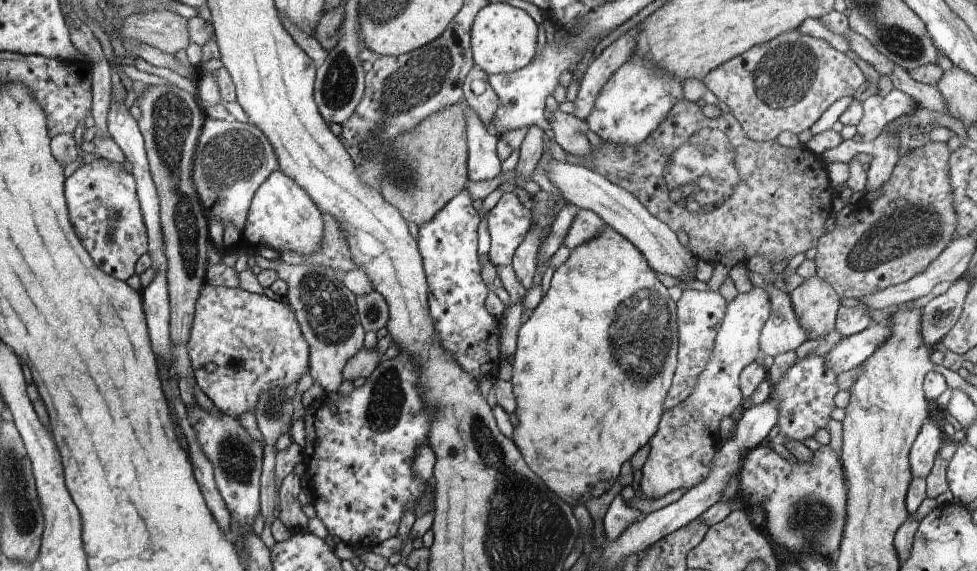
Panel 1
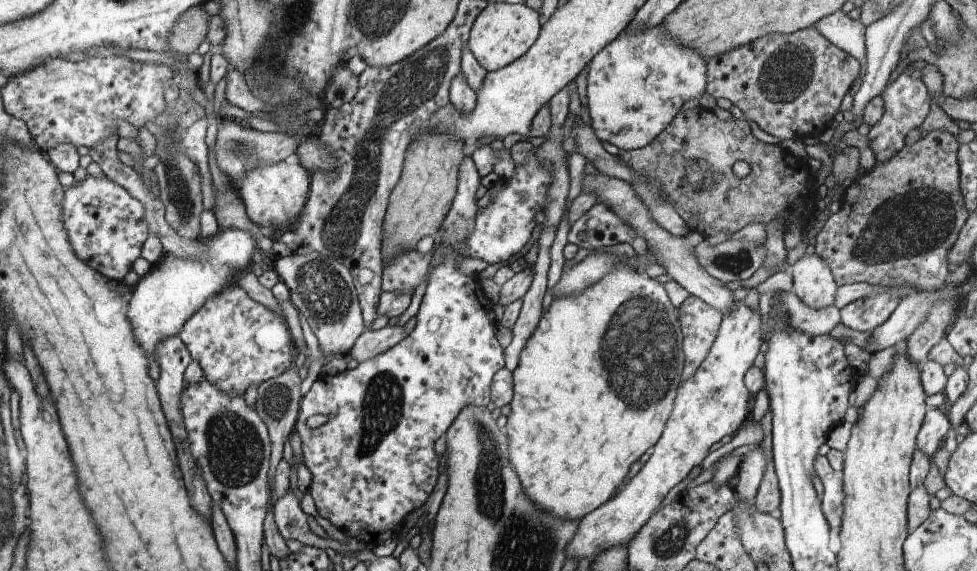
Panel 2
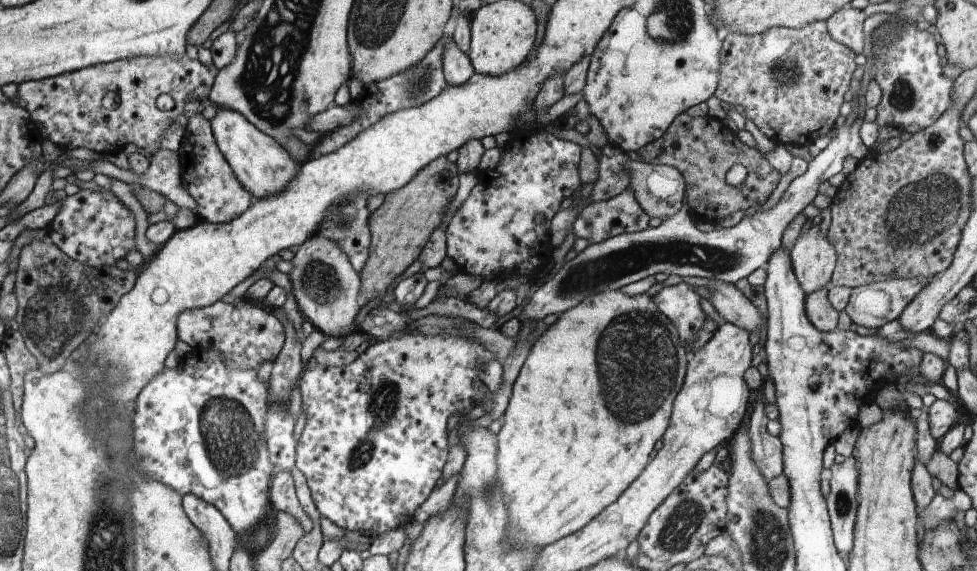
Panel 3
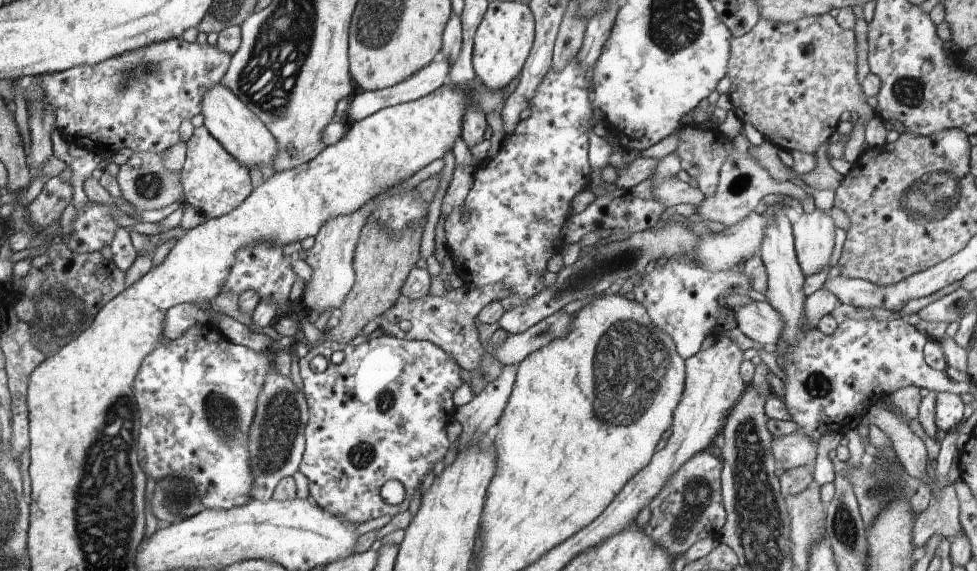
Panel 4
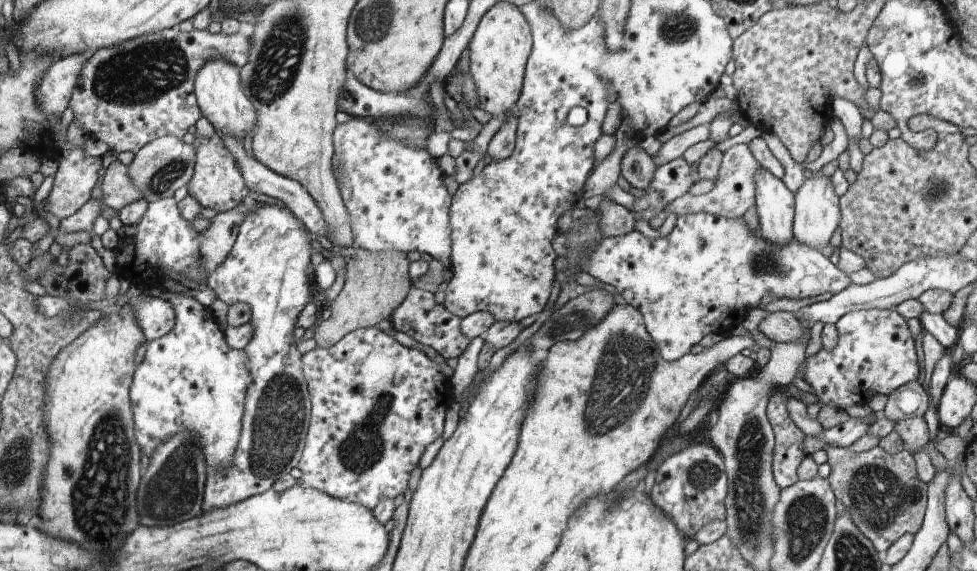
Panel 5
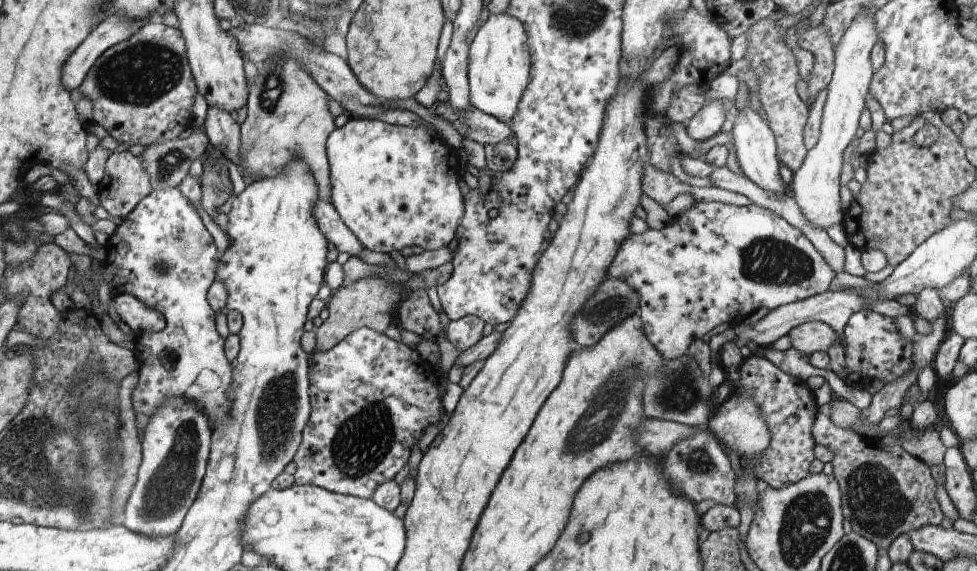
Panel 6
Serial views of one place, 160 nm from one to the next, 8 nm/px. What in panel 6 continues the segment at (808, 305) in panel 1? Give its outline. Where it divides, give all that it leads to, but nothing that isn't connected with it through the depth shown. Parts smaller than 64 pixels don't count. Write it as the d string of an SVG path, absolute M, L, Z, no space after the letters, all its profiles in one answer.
M874 13L856 17L846 29L836 48L835 67L821 117L819 141L807 151L802 166L793 173L788 184L789 193L803 217L812 226L825 231L831 226L842 224L845 215L840 201L840 170L845 162L842 153L858 132L858 119L865 109L866 94L875 73L871 63L871 50L878 39Z

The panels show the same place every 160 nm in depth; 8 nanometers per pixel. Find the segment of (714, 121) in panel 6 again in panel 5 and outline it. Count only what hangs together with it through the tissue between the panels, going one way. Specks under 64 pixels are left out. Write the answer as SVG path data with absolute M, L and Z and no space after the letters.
M710 124L700 125L684 134L672 137L665 143L662 143L657 156L652 157L652 166L656 168L672 162L674 159L682 157L682 154L688 150L688 147L697 142L708 139L710 136L709 126Z

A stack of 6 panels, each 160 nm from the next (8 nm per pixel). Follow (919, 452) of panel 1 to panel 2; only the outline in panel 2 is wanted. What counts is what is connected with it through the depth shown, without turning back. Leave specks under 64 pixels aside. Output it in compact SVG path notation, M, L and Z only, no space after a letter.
M940 407L927 408L917 434L917 449L932 460L936 451L943 445L951 427L948 416L940 410Z

